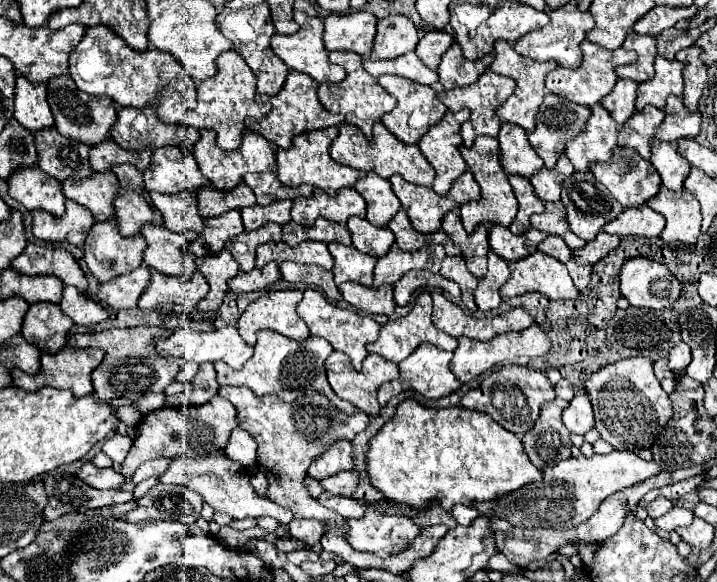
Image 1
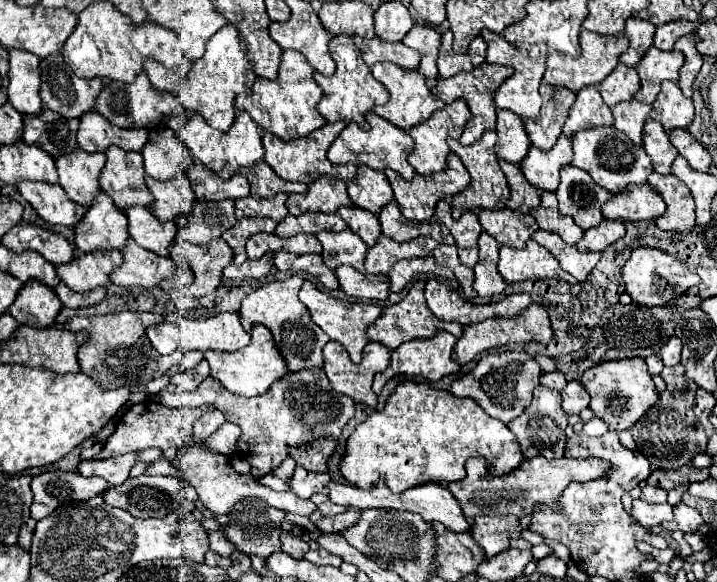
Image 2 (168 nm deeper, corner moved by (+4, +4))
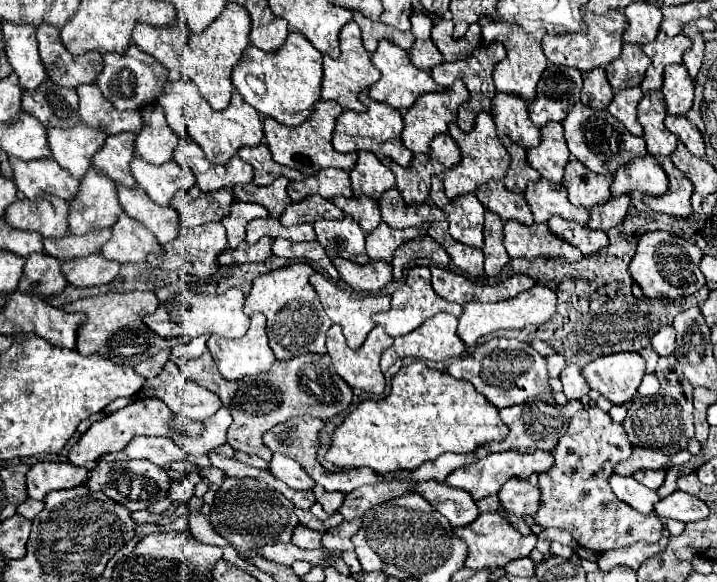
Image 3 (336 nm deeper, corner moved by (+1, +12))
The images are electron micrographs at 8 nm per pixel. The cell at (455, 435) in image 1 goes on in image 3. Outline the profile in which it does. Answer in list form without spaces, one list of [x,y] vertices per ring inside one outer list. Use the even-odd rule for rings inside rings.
[[[413,362],[403,366],[393,376],[393,390],[387,398],[381,402],[363,400],[335,430],[333,434],[333,446],[325,454],[327,462],[339,466],[339,468],[361,468],[367,466],[375,472],[397,472],[397,470],[417,470],[421,464],[437,460],[445,452],[455,454],[469,454],[479,450],[481,446],[489,442],[501,442],[509,434],[509,426],[503,424],[499,418],[499,410],[487,402],[483,394],[475,390],[471,382],[455,380],[447,372],[431,370],[425,366],[425,362]]]

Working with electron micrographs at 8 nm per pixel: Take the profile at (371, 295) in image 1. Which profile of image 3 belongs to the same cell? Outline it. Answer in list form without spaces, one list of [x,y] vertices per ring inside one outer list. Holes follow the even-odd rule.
[[[333,258],[333,264],[339,276],[355,290],[377,292],[377,290],[383,290],[393,280],[389,262],[369,262],[359,266],[343,258]]]

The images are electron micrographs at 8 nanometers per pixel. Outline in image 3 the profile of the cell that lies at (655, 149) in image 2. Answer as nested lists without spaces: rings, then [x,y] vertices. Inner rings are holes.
[[[651,92],[651,96],[643,96],[637,118],[643,126],[643,138],[647,142],[647,152],[655,158],[667,158],[677,148],[677,136],[671,134],[663,120],[665,120],[665,104],[661,92]]]

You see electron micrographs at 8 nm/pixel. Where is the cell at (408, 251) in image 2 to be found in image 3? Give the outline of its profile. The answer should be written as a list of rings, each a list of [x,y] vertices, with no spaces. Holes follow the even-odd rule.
[[[385,222],[375,228],[375,232],[367,234],[365,244],[367,244],[367,256],[371,260],[383,260],[391,262],[393,252],[409,242],[409,232],[407,230],[393,230]]]

